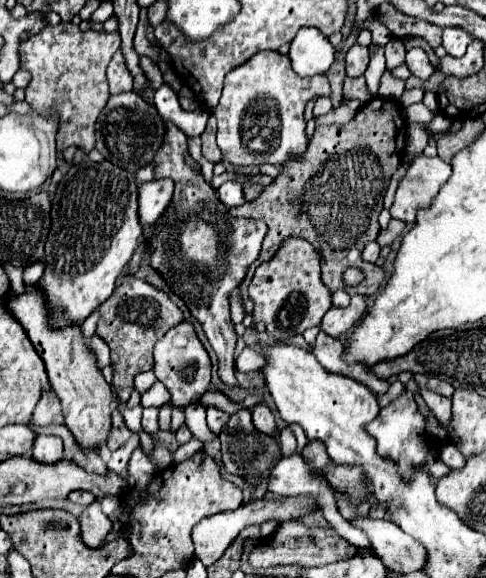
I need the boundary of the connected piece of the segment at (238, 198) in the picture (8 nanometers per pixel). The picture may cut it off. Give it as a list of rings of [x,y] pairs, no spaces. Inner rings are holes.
[[[223,182],[217,188],[217,196],[227,208],[235,208],[235,206],[241,206],[245,202],[243,186],[239,182]]]

